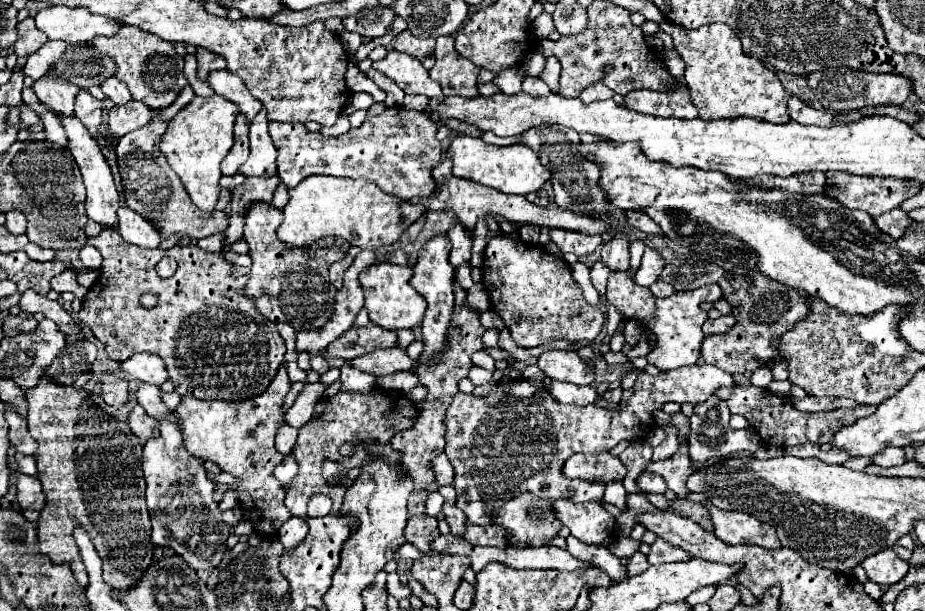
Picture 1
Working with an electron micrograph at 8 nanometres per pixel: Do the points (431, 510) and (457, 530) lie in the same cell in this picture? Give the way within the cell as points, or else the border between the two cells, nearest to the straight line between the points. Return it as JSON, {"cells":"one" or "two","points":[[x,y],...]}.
{"cells":"two","points":[[438,491],[444,497],[444,505],[442,506],[441,511]]}

